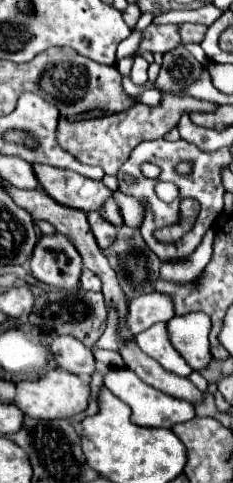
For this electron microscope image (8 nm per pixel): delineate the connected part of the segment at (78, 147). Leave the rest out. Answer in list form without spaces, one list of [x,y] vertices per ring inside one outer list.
[[[163,95],[159,105],[145,105],[145,103],[135,103],[125,111],[111,113],[111,115],[101,115],[93,119],[81,119],[81,121],[69,121],[67,117],[59,119],[57,125],[57,143],[67,149],[77,161],[87,163],[87,165],[99,165],[105,173],[117,175],[119,167],[129,159],[131,151],[141,143],[141,141],[151,141],[151,139],[161,139],[167,131],[177,127],[179,119],[183,113],[213,112],[217,105],[211,101],[195,99],[195,97],[177,97],[177,95]]]

